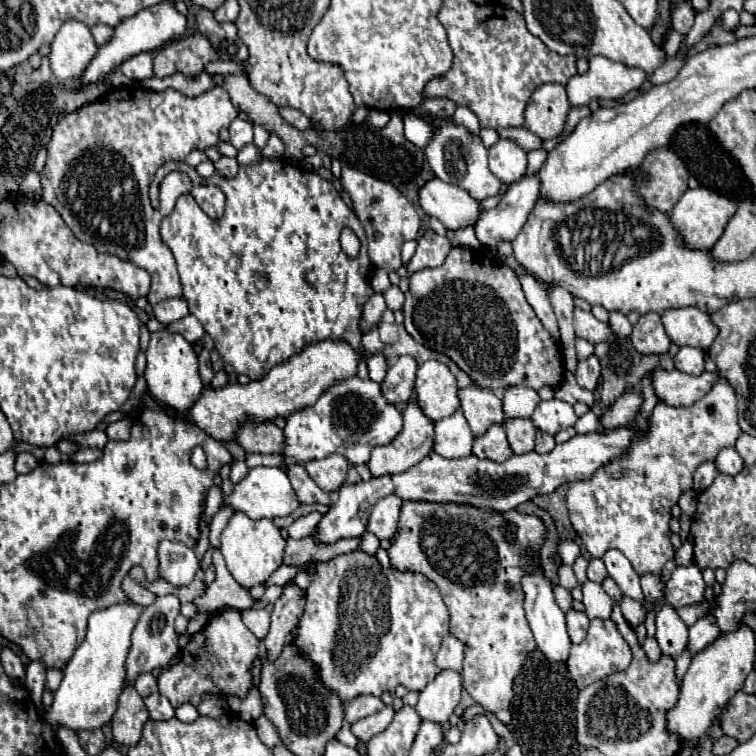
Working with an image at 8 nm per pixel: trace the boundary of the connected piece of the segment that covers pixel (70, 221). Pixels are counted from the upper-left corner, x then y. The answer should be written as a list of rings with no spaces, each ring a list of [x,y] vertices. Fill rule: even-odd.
[[[137,86],[119,88],[99,102],[87,104],[77,112],[67,114],[55,128],[47,144],[47,162],[41,172],[43,184],[43,202],[51,204],[71,232],[87,244],[97,246],[99,252],[113,254],[121,260],[135,262],[151,274],[149,304],[157,304],[161,298],[179,298],[181,282],[173,254],[159,238],[161,216],[151,208],[149,202],[149,182],[155,170],[169,160],[185,160],[193,150],[205,150],[219,142],[219,130],[227,128],[237,118],[237,108],[231,104],[229,94],[215,86],[209,92],[203,92],[197,98],[187,98],[177,90],[151,92]],[[79,178],[87,178],[87,204],[79,194]]]

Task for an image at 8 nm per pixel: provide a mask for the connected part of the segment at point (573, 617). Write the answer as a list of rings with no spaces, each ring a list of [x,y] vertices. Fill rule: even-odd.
[[[571,608],[571,610],[565,614],[565,618],[567,618],[567,630],[569,630],[571,642],[573,642],[573,644],[579,644],[579,642],[585,638],[587,628],[589,628],[589,618],[587,618],[587,614],[585,614],[585,612],[577,612],[577,610]]]

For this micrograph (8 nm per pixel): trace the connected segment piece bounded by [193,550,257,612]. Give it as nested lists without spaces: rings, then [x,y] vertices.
[[[213,550],[213,564],[217,570],[217,578],[213,584],[207,586],[205,594],[195,598],[193,604],[197,606],[197,612],[215,612],[221,606],[233,606],[237,610],[249,610],[257,600],[251,598],[249,590],[243,588],[231,572],[225,568],[223,556]]]

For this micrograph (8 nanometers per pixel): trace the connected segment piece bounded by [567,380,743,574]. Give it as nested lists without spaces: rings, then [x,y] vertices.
[[[719,382],[719,390],[711,390],[693,406],[667,406],[659,402],[649,418],[649,430],[639,430],[631,440],[631,446],[611,462],[603,464],[591,478],[575,480],[567,490],[567,510],[573,528],[577,530],[583,546],[591,556],[601,558],[605,550],[617,548],[633,564],[637,574],[661,574],[667,560],[675,556],[671,546],[671,508],[677,504],[679,496],[693,488],[695,470],[717,456],[721,448],[735,446],[741,428],[737,422],[737,398],[729,382]]]

